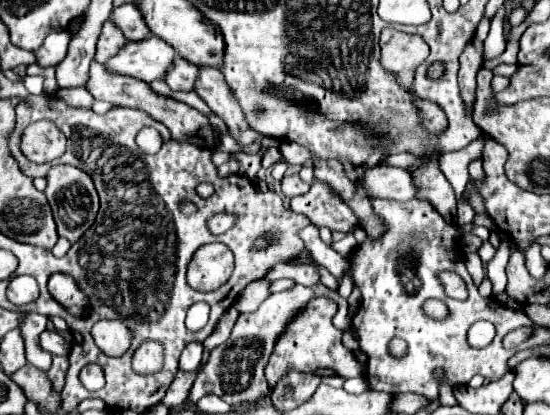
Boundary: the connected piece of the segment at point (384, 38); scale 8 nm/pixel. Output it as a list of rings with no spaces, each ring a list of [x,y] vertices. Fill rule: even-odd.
[[[384,28],[380,36],[380,48],[382,48],[382,68],[392,72],[406,88],[412,92],[412,80],[414,80],[414,68],[422,64],[428,56],[428,44],[418,34],[406,34],[394,28]]]

